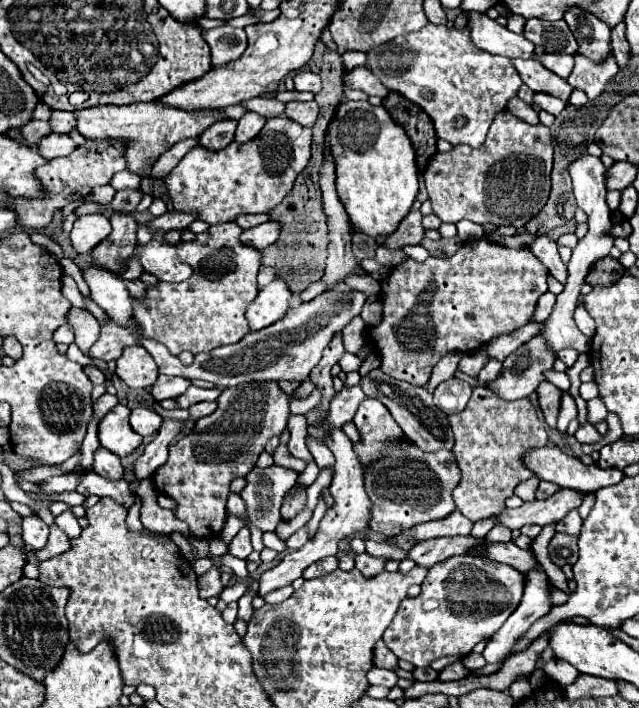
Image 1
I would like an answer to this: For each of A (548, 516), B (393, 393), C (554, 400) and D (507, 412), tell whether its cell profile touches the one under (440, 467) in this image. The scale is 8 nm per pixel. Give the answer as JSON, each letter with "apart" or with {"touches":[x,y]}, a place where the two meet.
{"A":"apart","B":{"touches":[430,451]},"C":"apart","D":{"touches":[460,478]}}

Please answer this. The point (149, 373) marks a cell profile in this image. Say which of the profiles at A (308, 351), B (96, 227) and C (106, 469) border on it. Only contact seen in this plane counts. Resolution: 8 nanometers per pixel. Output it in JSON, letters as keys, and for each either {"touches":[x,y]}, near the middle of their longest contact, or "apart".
{"A":{"touches":[150,356]},"B":"apart","C":"apart"}

